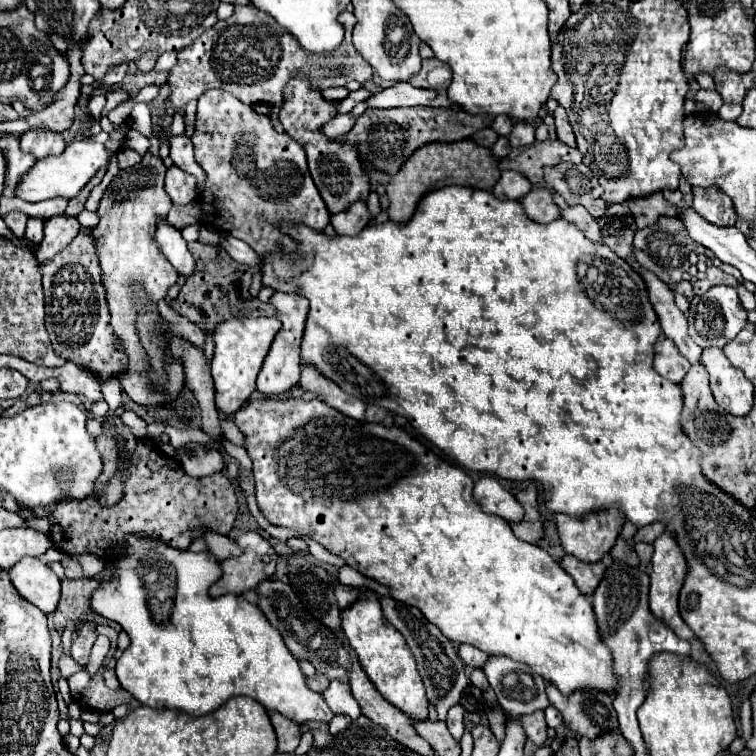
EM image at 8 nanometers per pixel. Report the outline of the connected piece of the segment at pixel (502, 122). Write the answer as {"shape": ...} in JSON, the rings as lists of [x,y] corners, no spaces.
{"shape":[[[498,115],[498,117],[494,119],[494,123],[492,123],[492,129],[494,129],[498,135],[510,135],[512,127],[514,127],[514,123],[512,123],[512,119],[510,119],[508,115]]]}

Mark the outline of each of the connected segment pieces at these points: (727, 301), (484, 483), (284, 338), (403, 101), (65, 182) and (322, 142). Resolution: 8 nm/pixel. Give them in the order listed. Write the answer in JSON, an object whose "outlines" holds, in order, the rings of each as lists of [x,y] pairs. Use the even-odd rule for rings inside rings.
{"outlines":[[[[716,285],[704,295],[696,295],[690,301],[690,311],[686,313],[688,325],[690,325],[690,337],[696,341],[700,347],[724,347],[728,341],[732,341],[742,327],[748,323],[746,309],[742,307],[738,293],[734,287],[728,285]]],[[[484,477],[474,485],[474,499],[484,513],[498,515],[506,523],[520,523],[524,519],[522,505],[496,479]]],[[[274,293],[270,303],[276,307],[276,317],[282,323],[282,329],[278,331],[278,339],[274,339],[266,363],[258,374],[256,390],[262,395],[282,395],[300,381],[300,341],[308,315],[308,299],[298,293]]],[[[396,83],[384,91],[374,93],[366,101],[372,109],[388,109],[388,107],[414,107],[414,105],[428,105],[428,107],[458,107],[446,95],[446,91],[430,91],[418,89],[410,83]]],[[[74,141],[64,149],[62,155],[48,155],[46,159],[36,161],[34,167],[30,167],[26,175],[22,175],[22,183],[18,183],[18,191],[14,191],[14,197],[30,203],[38,203],[52,197],[72,199],[106,163],[108,163],[108,151],[104,149],[104,145],[96,141]]],[[[302,75],[298,79],[290,79],[286,87],[286,103],[280,109],[280,123],[284,131],[296,139],[306,155],[308,155],[308,169],[310,175],[328,207],[328,211],[334,215],[338,211],[346,211],[352,203],[358,199],[366,199],[370,193],[370,179],[366,175],[366,169],[362,167],[362,161],[358,159],[358,151],[348,147],[348,143],[342,143],[340,139],[330,139],[320,133],[320,129],[334,119],[338,113],[336,101],[326,101],[322,97],[322,89],[310,87]]]]}

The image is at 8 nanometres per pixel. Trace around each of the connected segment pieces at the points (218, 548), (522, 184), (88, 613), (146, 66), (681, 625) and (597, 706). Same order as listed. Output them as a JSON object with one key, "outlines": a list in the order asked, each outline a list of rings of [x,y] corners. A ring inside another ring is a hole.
{"outlines":[[[[206,533],[204,535],[210,551],[216,555],[216,559],[224,561],[228,557],[236,557],[236,555],[242,555],[242,547],[238,547],[238,543],[230,537],[222,537],[218,533]]],[[[502,171],[502,177],[498,179],[494,187],[494,195],[498,199],[522,199],[532,189],[532,183],[516,171]]],[[[62,579],[62,599],[58,603],[58,609],[54,611],[54,625],[56,631],[62,633],[68,623],[74,623],[80,627],[82,623],[95,622],[97,624],[108,625],[118,633],[122,627],[110,621],[90,609],[90,595],[98,587],[96,579]]],[[[149,51],[141,56],[135,64],[140,71],[147,72],[154,68],[157,59],[158,55],[153,51]]],[[[664,531],[656,541],[654,541],[654,555],[652,555],[652,571],[650,571],[650,609],[652,613],[662,619],[680,639],[692,639],[694,633],[692,629],[684,623],[678,611],[678,595],[682,589],[682,583],[686,579],[686,557],[682,555],[682,549],[678,547],[678,541],[670,531]]],[[[546,685],[550,703],[564,715],[566,727],[580,737],[598,737],[618,727],[612,695],[598,689],[578,689],[572,695],[560,695],[554,685]]]]}

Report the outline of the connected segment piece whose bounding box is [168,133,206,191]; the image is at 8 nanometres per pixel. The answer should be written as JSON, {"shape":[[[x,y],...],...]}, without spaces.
{"shape":[[[182,133],[182,135],[170,135],[168,143],[170,143],[170,157],[172,157],[172,161],[182,171],[194,175],[198,179],[198,191],[202,191],[206,175],[204,175],[204,171],[198,167],[196,159],[194,159],[194,149],[192,149],[190,137],[186,133]]]}

